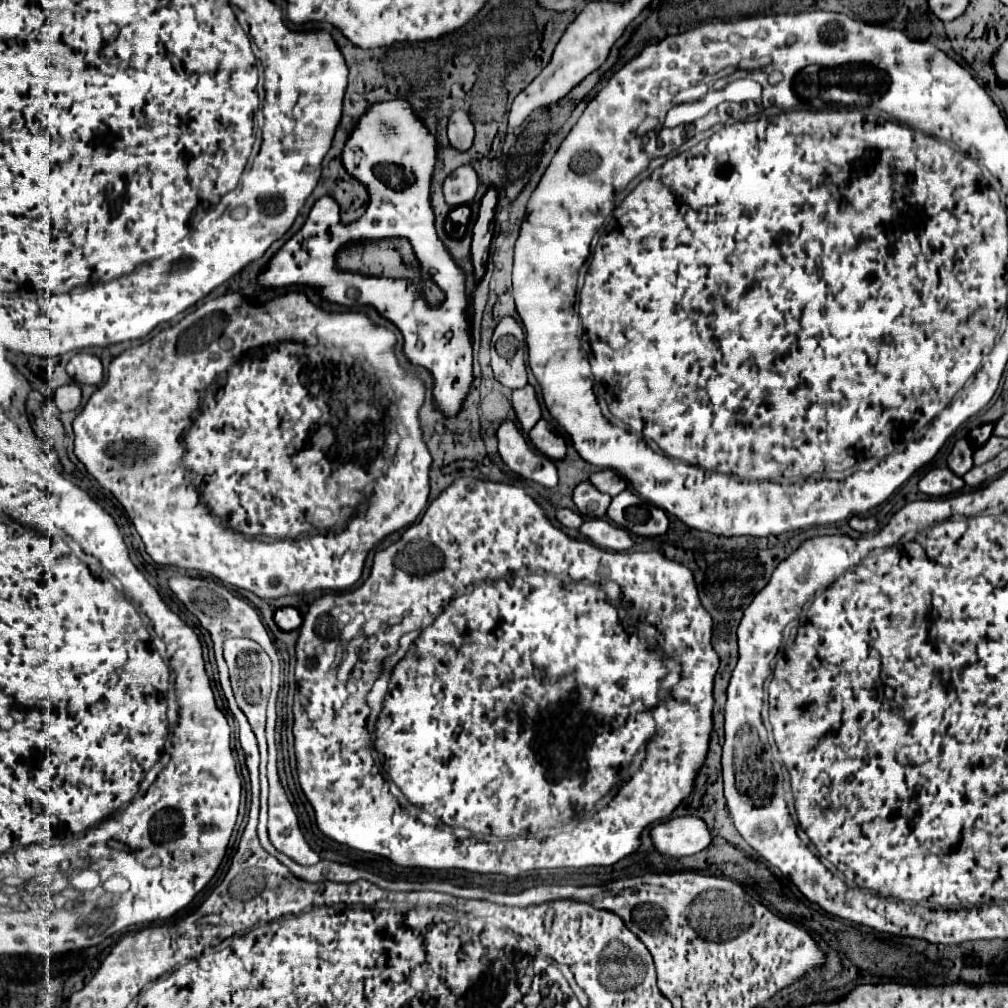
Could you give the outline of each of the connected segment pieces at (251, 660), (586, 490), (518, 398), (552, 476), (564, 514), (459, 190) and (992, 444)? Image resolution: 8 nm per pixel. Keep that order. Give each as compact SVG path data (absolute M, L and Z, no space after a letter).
M229 638L223 644L223 658L229 666L229 678L231 678L231 686L233 686L233 694L235 700L239 704L239 708L243 710L243 714L247 716L255 736L257 736L257 744L259 744L259 752L261 752L261 764L259 764L259 774L261 774L261 814L259 814L259 826L257 826L257 836L261 846L277 856L279 852L273 848L273 844L267 838L267 742L265 742L265 708L267 708L267 698L271 692L271 660L269 656L263 652L263 648L249 640L249 638Z
M581 482L573 492L573 502L581 514L591 514L591 518L603 518L607 514L611 496L599 492L591 482Z
M527 384L525 388L513 390L513 408L517 412L521 430L527 434L537 420L541 420L541 404L537 400L535 388L531 384Z
M503 422L497 430L497 438L499 454L513 472L547 488L557 486L555 462L531 448L529 440L523 436L515 422Z
M559 508L559 510L557 510L557 520L559 520L563 526L567 526L567 528L579 528L579 526L585 522L585 518L583 518L579 512L565 510L565 508Z
M471 164L459 166L451 176L447 176L443 184L445 202L453 208L461 204L469 204L475 198L477 188L479 188L479 178L475 168Z
M991 436L989 442L975 452L973 460L975 460L975 464L985 464L989 458L995 458L1001 450L1003 450L1001 448L1001 438L999 436Z

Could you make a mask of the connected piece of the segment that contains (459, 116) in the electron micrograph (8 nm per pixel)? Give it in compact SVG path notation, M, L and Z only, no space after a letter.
M457 110L453 112L453 116L449 118L449 142L453 148L457 150L469 150L473 144L473 122L471 116L465 110Z

